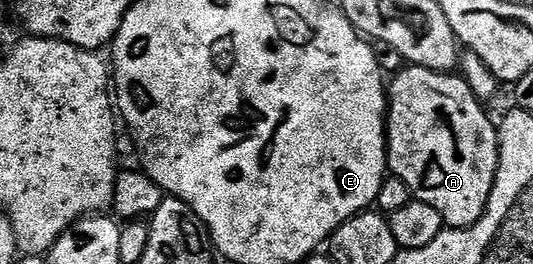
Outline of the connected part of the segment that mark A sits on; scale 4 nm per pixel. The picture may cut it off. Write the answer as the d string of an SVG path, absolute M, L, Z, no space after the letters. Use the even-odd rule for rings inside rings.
M407 65L390 78L387 89L387 167L405 179L412 198L429 203L441 215L444 226L469 229L487 209L499 166L499 131L487 118L484 102L473 95L469 83L455 73L438 73Z

